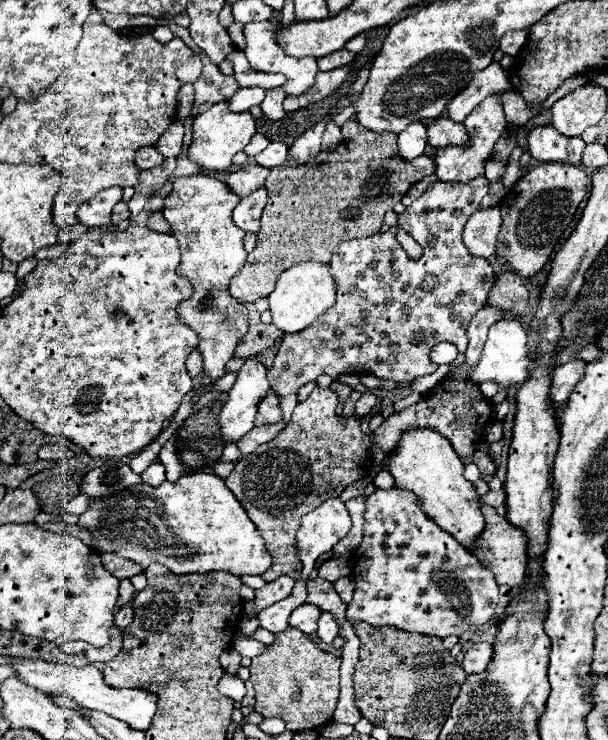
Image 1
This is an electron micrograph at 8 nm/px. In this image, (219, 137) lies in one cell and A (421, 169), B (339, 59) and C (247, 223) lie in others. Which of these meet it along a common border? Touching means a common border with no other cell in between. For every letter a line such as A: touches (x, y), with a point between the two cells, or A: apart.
A: apart
B: apart
C: apart

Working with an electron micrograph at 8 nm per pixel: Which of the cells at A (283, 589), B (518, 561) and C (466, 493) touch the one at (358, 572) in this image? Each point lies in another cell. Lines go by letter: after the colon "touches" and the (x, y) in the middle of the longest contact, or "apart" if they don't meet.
A: apart
B: touches (485, 563)
C: touches (428, 517)

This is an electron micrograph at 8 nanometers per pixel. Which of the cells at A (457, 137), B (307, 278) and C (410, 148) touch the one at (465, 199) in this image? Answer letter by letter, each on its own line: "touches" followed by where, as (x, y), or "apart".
A: apart
B: touches (325, 310)
C: apart

